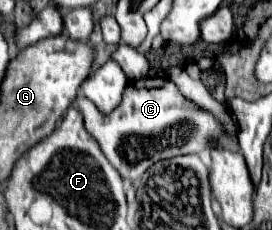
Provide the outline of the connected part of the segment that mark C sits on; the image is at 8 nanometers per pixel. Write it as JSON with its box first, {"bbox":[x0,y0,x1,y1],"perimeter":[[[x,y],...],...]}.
{"bbox":[74,77,222,183],"perimeter":[[[142,77],[130,81],[120,105],[110,113],[102,113],[84,95],[74,99],[74,107],[82,113],[86,131],[96,139],[106,159],[114,165],[120,177],[130,183],[136,183],[156,161],[208,149],[208,145],[222,133],[220,123],[208,111],[184,99],[176,85],[164,77]]]}

